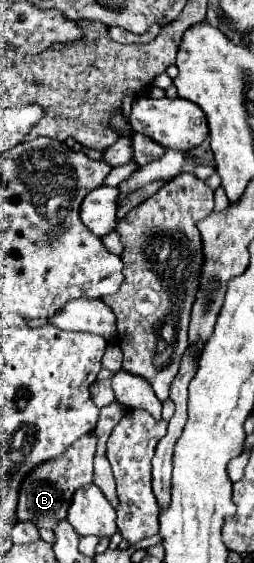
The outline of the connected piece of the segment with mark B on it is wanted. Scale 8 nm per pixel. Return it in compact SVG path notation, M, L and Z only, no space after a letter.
M84 434L74 442L74 446L66 448L66 454L62 458L52 458L50 462L44 462L22 482L22 494L18 494L18 510L16 510L16 520L18 522L34 522L38 528L48 528L54 530L60 520L66 518L72 496L76 490L82 486L92 484L92 460L94 460L94 450L96 450L96 438L94 434Z

